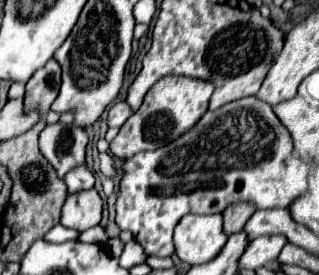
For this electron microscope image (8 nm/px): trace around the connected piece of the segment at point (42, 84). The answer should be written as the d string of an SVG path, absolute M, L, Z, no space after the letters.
M49 60L45 68L37 70L33 78L27 82L25 92L25 112L39 112L41 116L47 116L51 110L53 100L59 94L61 86L61 68L57 60Z

